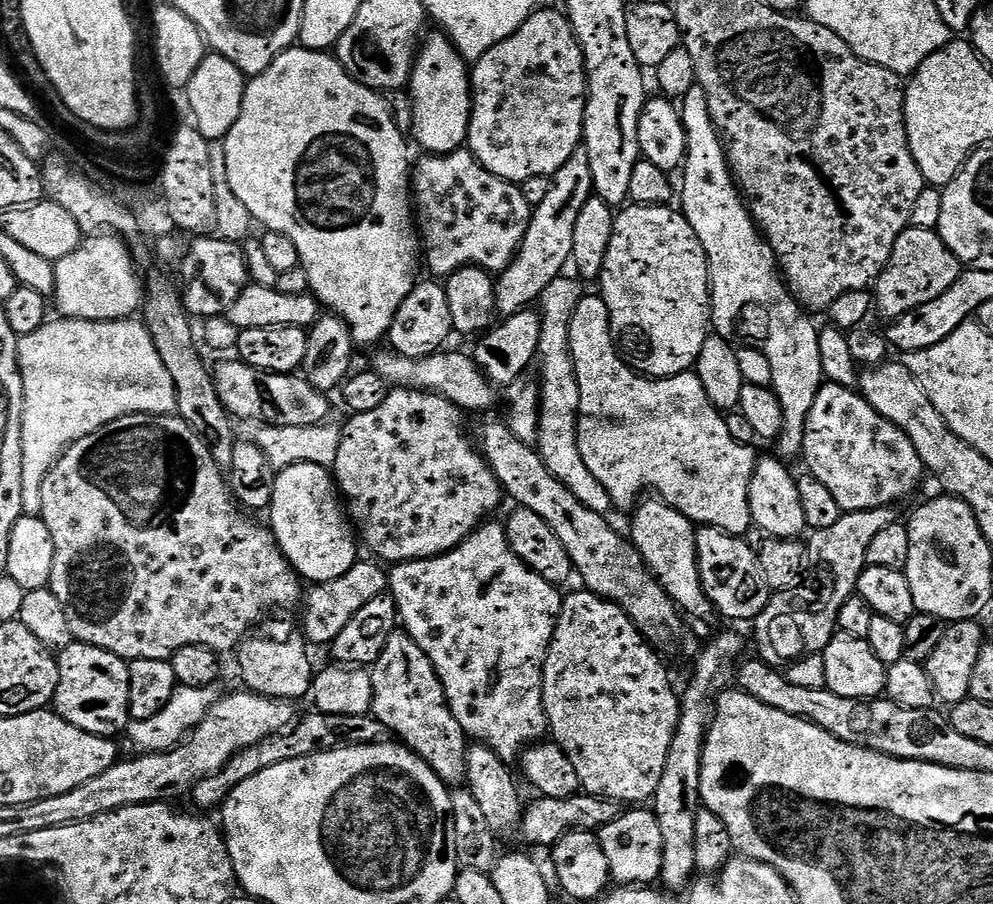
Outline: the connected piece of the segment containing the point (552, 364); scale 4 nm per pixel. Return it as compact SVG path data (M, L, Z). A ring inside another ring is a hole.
M562 274L550 286L546 286L544 295L538 301L538 311L542 322L540 351L538 353L538 375L540 377L540 438L538 451L542 462L586 506L595 512L605 514L613 511L614 505L606 486L586 470L582 454L578 450L578 430L576 422L580 418L580 391L576 381L576 367L570 354L570 318L578 302L585 296L586 288L575 275Z

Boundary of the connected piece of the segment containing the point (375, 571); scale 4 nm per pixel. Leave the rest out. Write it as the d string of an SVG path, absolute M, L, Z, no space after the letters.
M361 559L354 566L350 566L350 570L346 570L346 574L342 574L342 578L330 578L330 582L312 584L309 592L307 589L302 600L305 632L303 635L309 641L312 639L316 644L331 645L332 640L338 638L338 634L342 634L342 629L350 622L350 618L354 618L354 614L358 614L358 610L362 610L362 606L366 606L373 598L385 595L389 591L389 573L383 572L379 568L379 566L381 567L379 563L368 560Z

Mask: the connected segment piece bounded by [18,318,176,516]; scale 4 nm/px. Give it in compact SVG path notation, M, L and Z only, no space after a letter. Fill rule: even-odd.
M52 318L34 334L19 337L18 362L24 387L22 414L22 506L23 515L39 516L42 510L42 482L71 444L94 434L102 426L123 416L145 412L166 416L176 412L176 391L166 366L154 346L147 327L139 319L69 320Z

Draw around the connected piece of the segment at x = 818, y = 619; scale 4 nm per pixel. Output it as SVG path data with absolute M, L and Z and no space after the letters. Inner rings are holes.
M889 506L846 512L840 515L834 526L812 532L807 541L808 563L806 579L797 588L773 594L762 614L754 621L756 627L756 648L761 657L773 666L787 666L809 654L823 653L824 648L837 635L838 610L842 602L856 590L856 583L862 570L868 564L866 550L878 530L897 523L897 509Z

